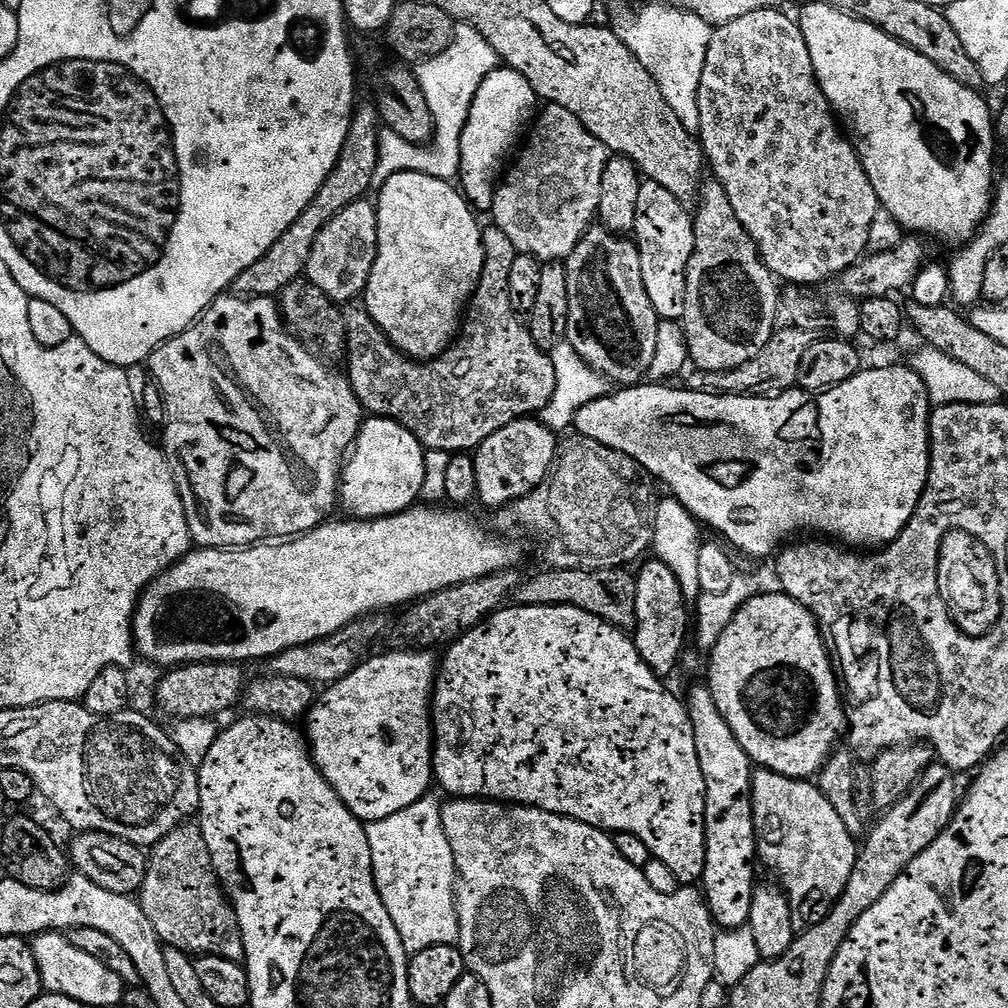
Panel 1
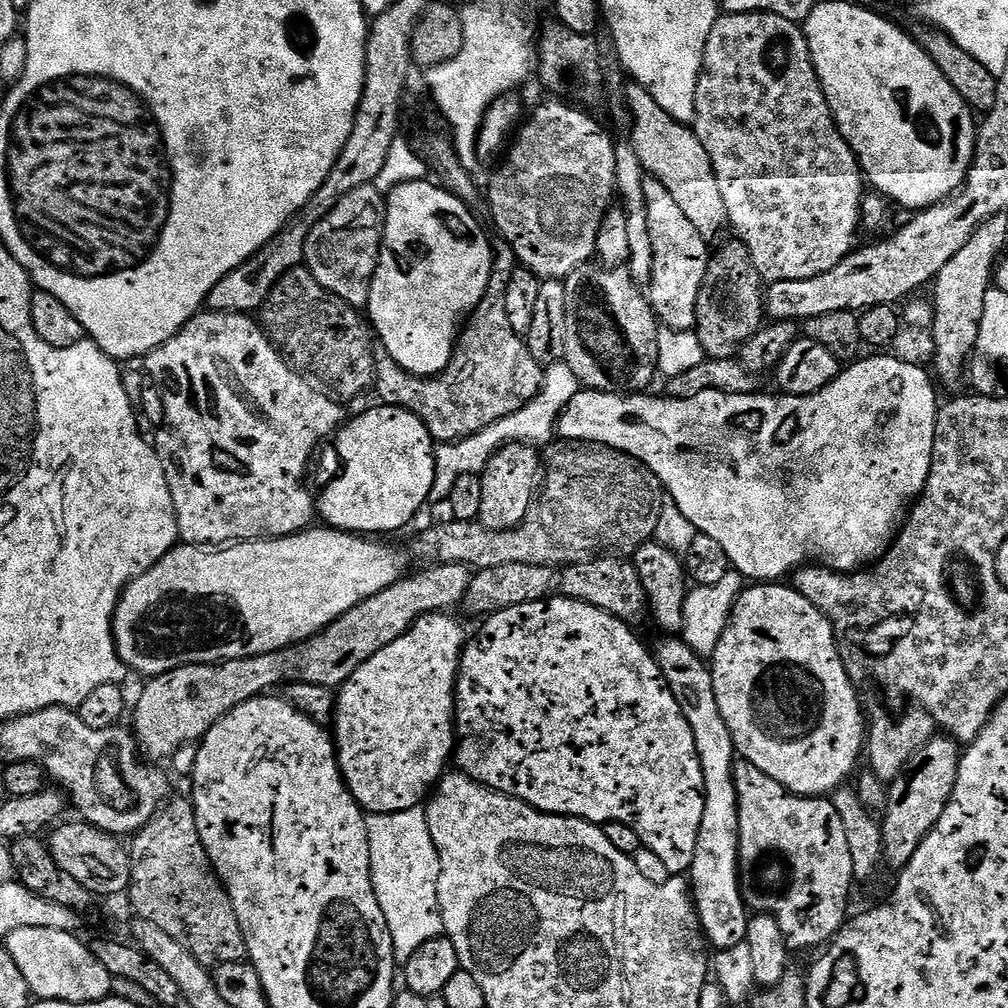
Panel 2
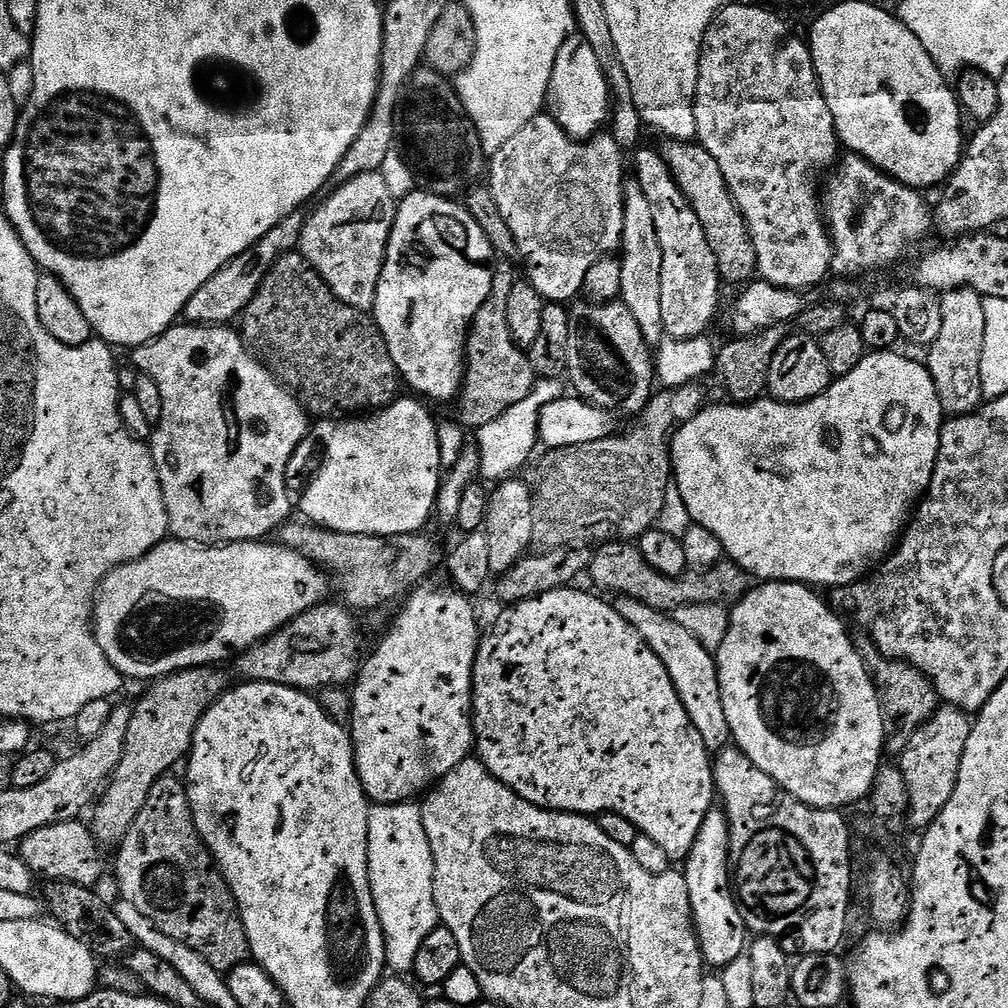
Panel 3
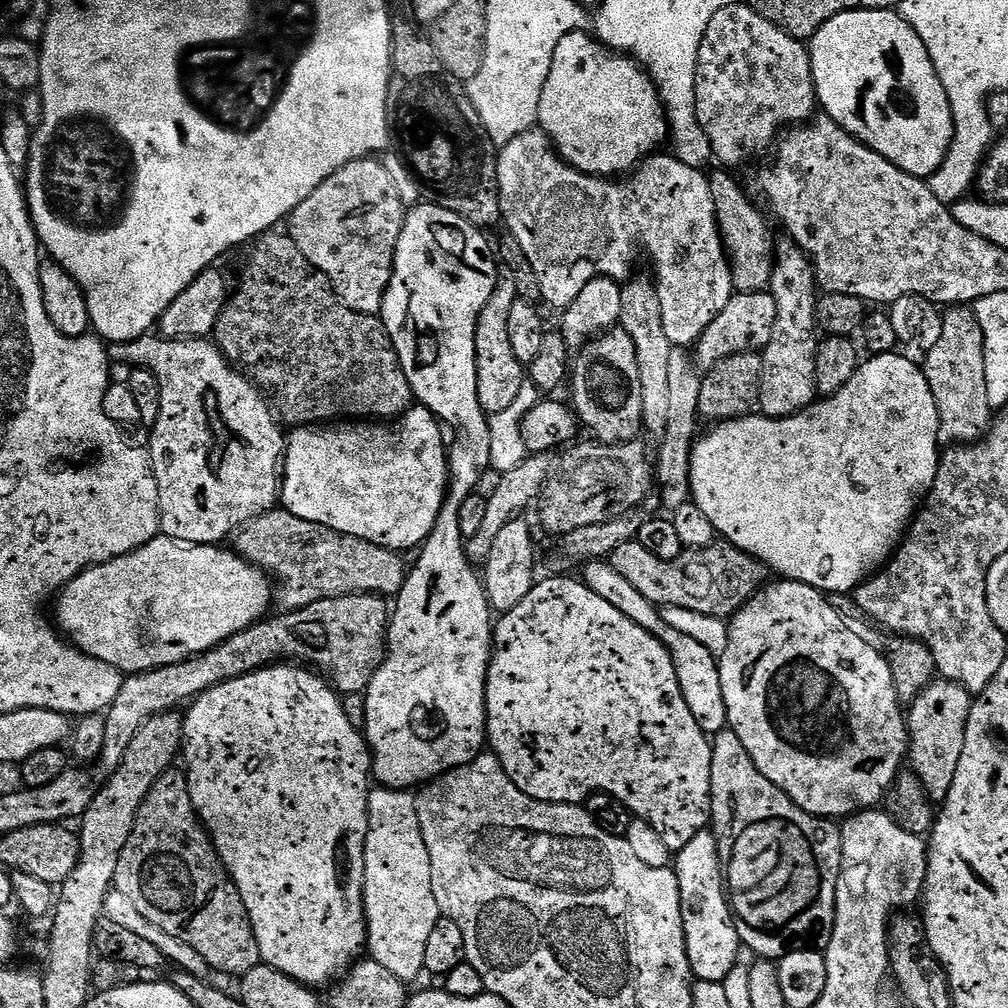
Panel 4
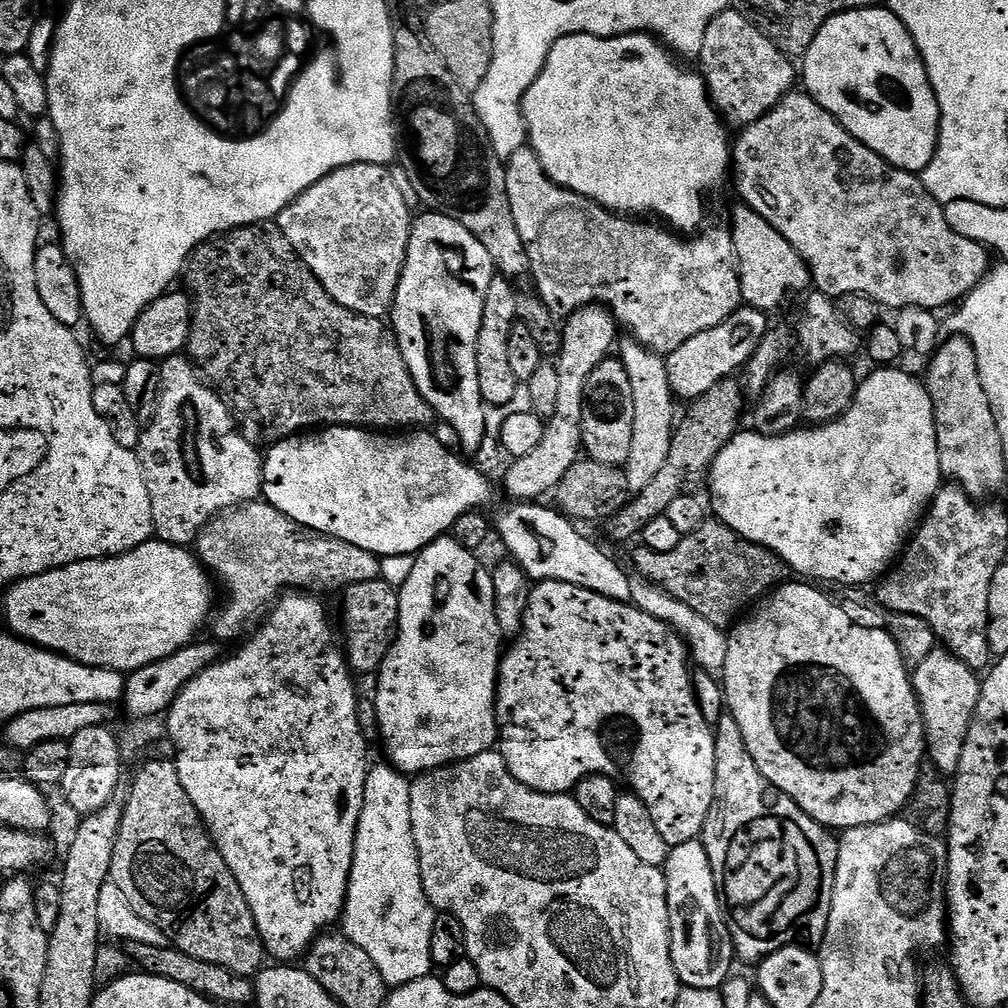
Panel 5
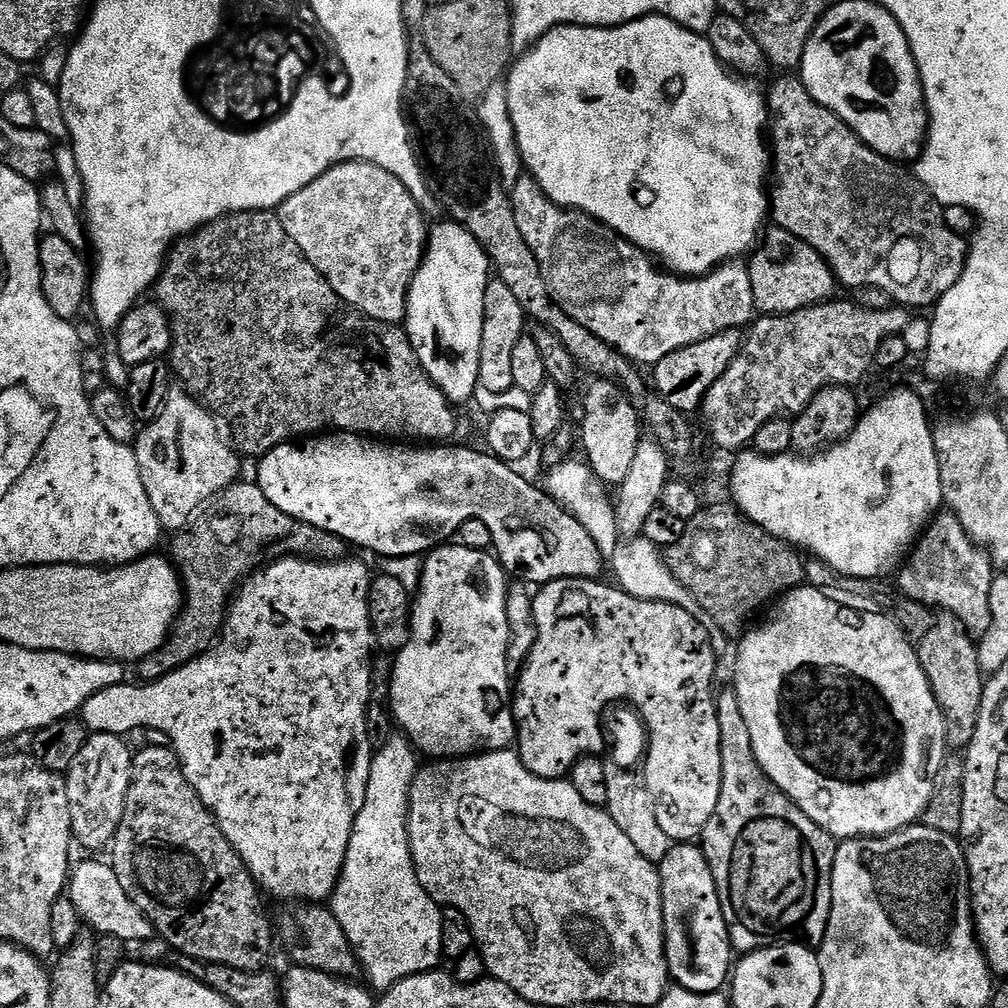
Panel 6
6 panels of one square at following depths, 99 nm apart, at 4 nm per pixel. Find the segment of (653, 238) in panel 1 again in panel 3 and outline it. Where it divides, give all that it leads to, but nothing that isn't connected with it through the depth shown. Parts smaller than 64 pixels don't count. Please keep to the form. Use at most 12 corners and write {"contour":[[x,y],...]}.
{"contour":[[648,160],[662,242],[662,318],[704,336],[722,287],[706,230],[670,166]]}

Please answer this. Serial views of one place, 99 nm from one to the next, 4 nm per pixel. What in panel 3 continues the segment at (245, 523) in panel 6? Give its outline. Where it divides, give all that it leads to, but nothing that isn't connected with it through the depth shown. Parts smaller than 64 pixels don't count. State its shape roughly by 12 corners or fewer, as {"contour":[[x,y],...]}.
{"contour":[[285,523],[278,540],[344,579],[361,613],[407,597],[441,567],[423,531],[342,534]]}

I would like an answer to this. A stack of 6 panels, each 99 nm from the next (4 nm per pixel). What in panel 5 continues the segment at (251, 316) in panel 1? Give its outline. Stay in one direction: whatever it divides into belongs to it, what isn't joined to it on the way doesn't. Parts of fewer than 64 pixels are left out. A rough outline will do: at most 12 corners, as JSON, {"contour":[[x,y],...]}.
{"contour":[[187,355],[138,455],[152,526],[191,545],[261,495],[264,456]]}

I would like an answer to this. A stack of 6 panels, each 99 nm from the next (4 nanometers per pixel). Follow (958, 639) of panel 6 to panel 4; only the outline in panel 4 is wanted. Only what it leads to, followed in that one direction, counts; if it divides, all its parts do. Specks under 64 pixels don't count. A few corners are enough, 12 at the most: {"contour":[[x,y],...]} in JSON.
{"contour":[[937,678],[910,701],[907,763],[948,799],[973,693]]}

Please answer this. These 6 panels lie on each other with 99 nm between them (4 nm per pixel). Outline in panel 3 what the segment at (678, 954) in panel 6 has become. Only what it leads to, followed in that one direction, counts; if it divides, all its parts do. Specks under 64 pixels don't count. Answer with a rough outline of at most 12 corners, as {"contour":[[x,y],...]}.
{"contour":[[712,807],[683,861],[705,965],[745,955],[727,811]]}

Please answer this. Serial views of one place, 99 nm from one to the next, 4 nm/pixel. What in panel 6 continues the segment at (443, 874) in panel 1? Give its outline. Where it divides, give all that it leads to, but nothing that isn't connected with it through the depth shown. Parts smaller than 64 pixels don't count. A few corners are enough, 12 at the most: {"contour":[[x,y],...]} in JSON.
{"contour":[[373,751],[331,910],[380,994],[439,969],[442,908],[410,854],[422,767]]}

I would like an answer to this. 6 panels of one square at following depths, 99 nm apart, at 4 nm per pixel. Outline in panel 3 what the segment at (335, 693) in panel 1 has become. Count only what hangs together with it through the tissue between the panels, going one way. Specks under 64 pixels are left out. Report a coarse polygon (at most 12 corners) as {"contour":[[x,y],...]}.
{"contour":[[425,582],[351,689],[372,804],[474,752],[473,601]]}

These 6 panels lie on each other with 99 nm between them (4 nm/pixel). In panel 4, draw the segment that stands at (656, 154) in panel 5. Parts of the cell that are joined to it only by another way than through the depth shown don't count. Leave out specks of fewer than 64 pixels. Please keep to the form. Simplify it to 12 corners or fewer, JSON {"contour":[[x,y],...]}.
{"contour":[[581,30],[554,50],[538,124],[585,176],[670,136],[652,77]]}

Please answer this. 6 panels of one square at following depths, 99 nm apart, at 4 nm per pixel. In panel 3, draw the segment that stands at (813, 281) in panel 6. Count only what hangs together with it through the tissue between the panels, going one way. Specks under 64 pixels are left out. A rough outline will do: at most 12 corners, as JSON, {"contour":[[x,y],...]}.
{"contour":[[663,141],[706,230],[721,281],[757,275],[754,242],[714,158],[698,142]]}

